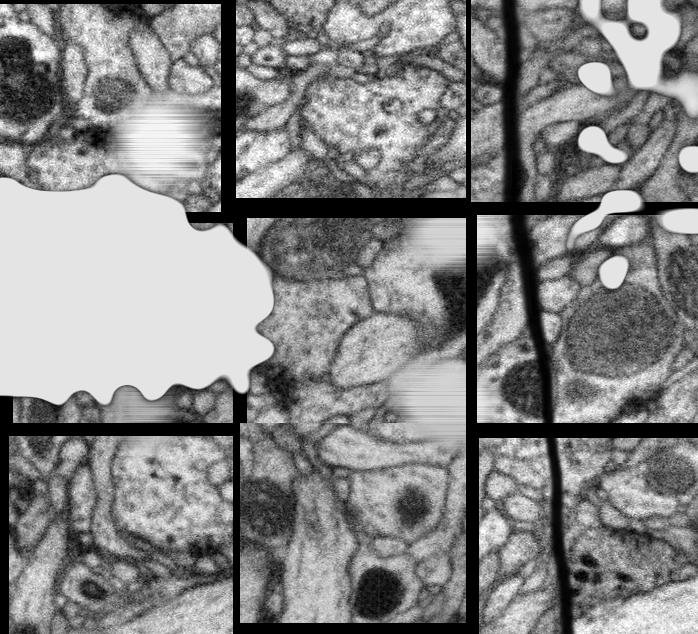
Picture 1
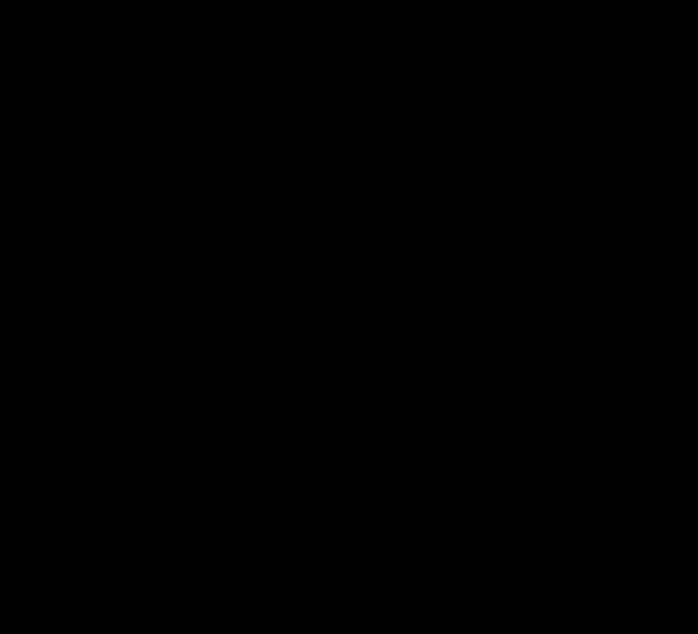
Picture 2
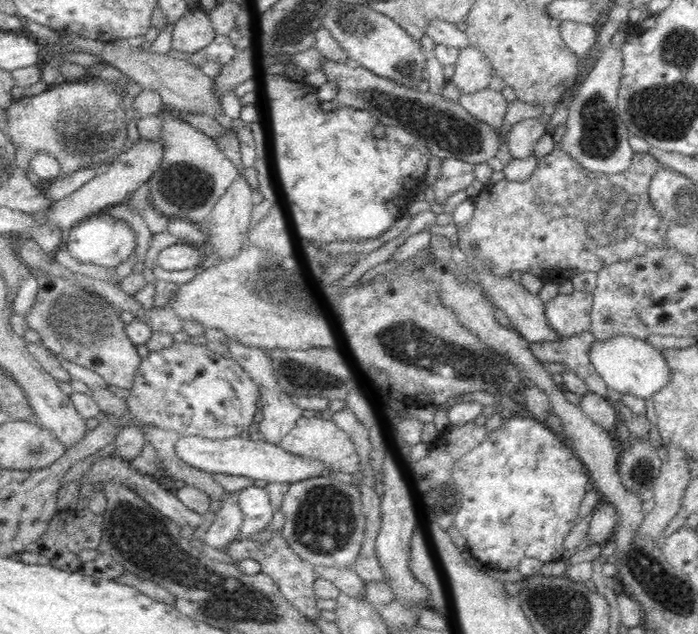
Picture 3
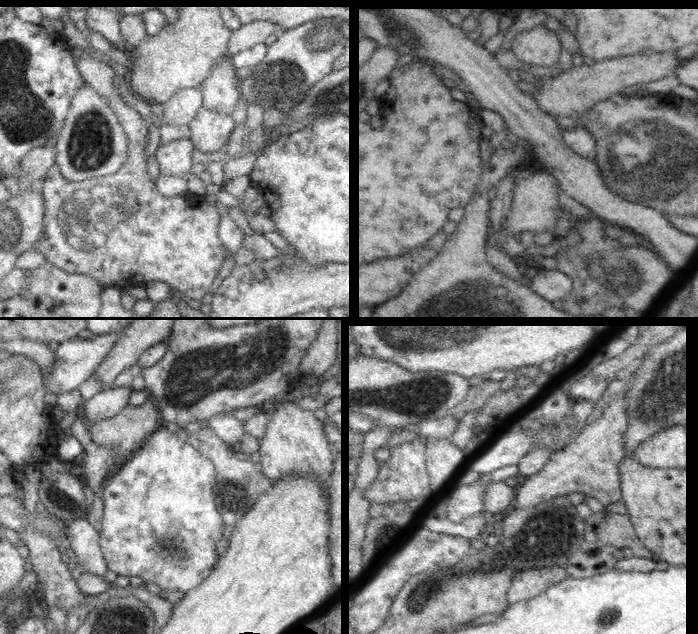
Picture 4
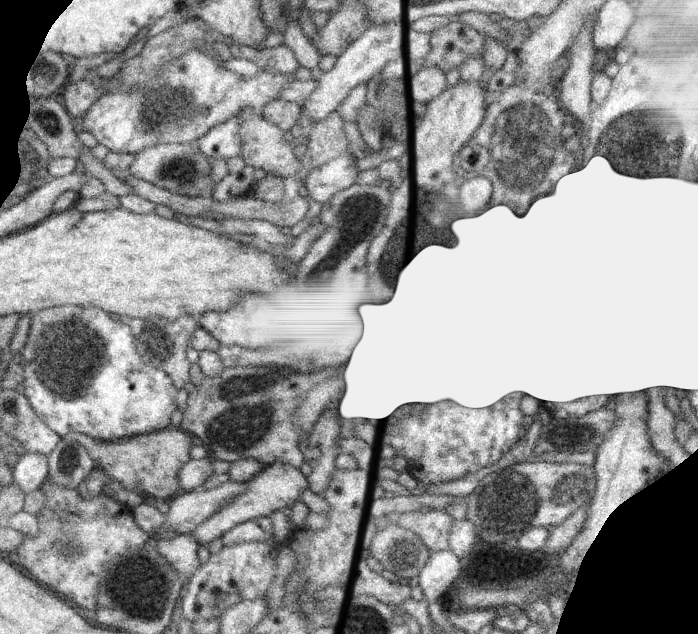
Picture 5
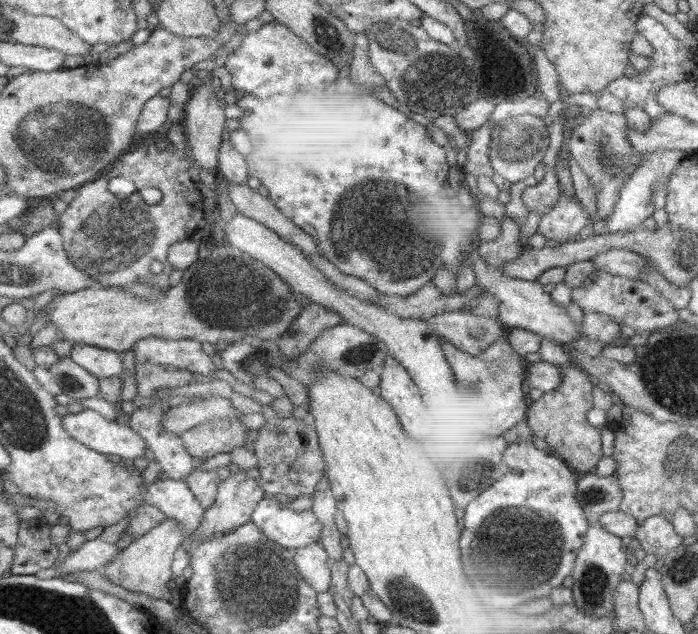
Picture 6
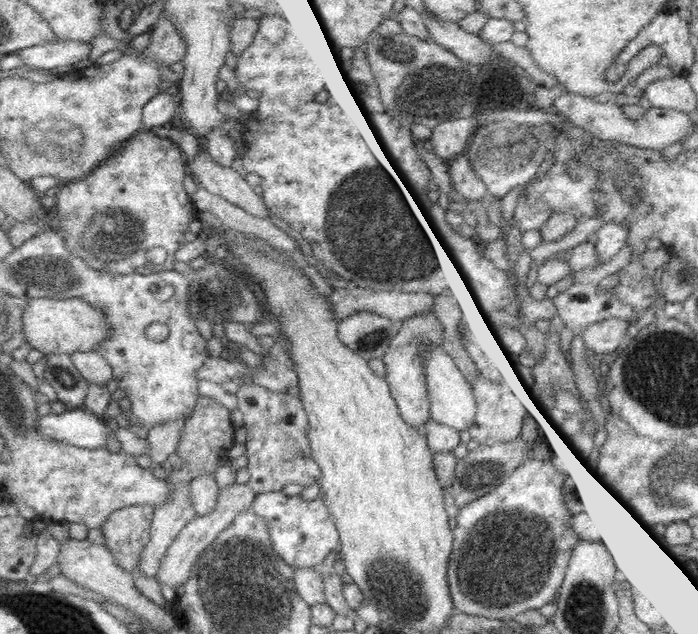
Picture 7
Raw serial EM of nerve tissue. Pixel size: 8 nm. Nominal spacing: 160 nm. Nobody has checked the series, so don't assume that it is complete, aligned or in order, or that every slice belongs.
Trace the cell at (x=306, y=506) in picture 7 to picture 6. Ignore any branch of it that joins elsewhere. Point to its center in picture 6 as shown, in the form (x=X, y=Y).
(x=295, y=530)

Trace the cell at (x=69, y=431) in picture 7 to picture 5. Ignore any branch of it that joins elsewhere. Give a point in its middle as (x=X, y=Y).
(x=373, y=51)

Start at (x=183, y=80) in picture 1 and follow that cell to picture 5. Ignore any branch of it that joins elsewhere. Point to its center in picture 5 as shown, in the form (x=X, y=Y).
(x=433, y=526)

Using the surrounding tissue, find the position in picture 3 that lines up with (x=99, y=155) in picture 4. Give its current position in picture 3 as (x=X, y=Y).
(x=591, y=149)

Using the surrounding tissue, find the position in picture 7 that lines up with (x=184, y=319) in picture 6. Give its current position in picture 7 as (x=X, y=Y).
(x=188, y=316)

